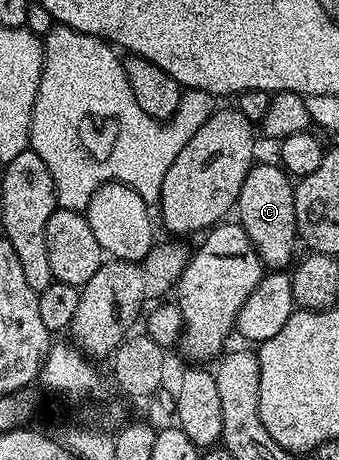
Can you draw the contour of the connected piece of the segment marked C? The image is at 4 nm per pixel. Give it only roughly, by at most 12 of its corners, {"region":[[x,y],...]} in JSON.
{"region":[[256,163],[235,207],[264,267],[292,263],[295,186]]}

